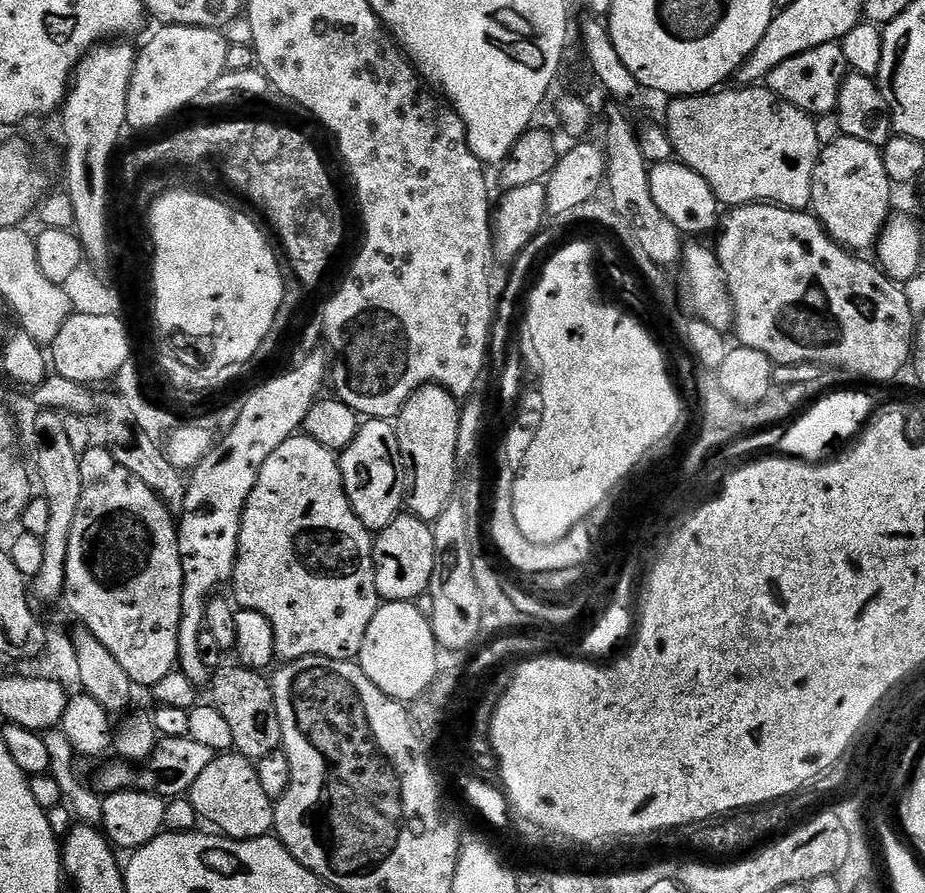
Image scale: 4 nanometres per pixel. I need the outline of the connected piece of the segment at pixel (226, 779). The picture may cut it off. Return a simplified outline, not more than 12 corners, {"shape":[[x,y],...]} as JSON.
{"shape":[[218,754],[186,798],[232,840],[269,835],[255,763]]}

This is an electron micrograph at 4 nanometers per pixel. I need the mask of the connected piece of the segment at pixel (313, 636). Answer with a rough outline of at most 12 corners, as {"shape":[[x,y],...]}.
{"shape":[[337,453],[260,468],[230,589],[281,661],[355,661],[382,597]]}

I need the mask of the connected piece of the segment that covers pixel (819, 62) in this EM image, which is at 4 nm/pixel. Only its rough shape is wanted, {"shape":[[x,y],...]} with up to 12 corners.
{"shape":[[839,43],[770,70],[766,86],[817,118],[837,111],[849,73]]}

